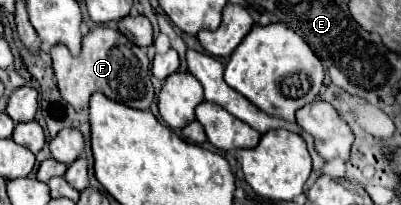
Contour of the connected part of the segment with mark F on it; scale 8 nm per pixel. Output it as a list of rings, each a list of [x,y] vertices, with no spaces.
[[[98,26],[84,36],[80,58],[72,58],[66,46],[54,46],[52,60],[60,94],[76,110],[88,108],[88,100],[94,92],[102,92],[106,98],[138,110],[150,110],[154,102],[154,86],[150,82],[150,62],[146,52],[114,28]]]

